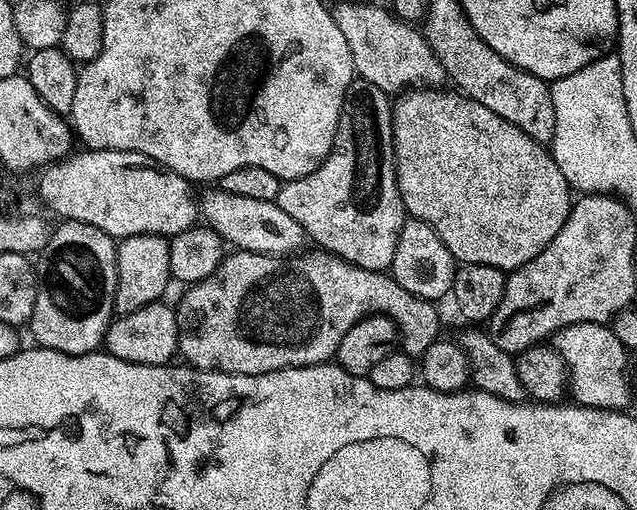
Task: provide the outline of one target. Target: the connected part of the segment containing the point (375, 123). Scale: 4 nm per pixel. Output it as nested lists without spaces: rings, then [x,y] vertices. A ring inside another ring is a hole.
[[[358,76],[355,77],[349,84],[349,88],[345,92],[345,100],[341,104],[341,120],[337,124],[333,148],[329,152],[329,156],[313,172],[309,172],[300,178],[286,179],[286,181],[280,185],[279,194],[274,200],[281,208],[281,212],[293,216],[293,220],[297,220],[297,224],[301,224],[304,235],[306,235],[310,241],[312,238],[312,240],[319,245],[318,249],[320,251],[334,254],[336,258],[344,258],[347,262],[352,262],[357,268],[377,270],[380,272],[387,272],[391,269],[391,265],[393,264],[393,252],[397,252],[397,236],[401,232],[405,221],[401,192],[397,188],[397,180],[395,179],[395,141],[393,140],[393,128],[391,127],[392,105],[392,99],[381,88],[377,88],[377,84],[369,84],[369,80]]]

